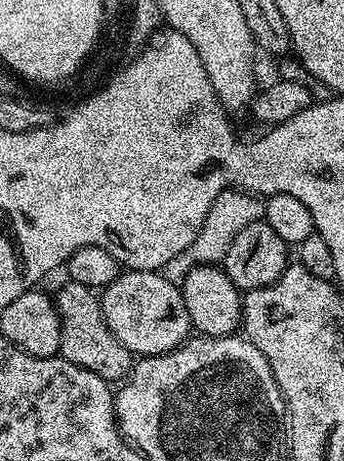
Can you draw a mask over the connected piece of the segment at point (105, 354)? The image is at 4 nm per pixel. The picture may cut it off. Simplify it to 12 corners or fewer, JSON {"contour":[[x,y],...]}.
{"contour":[[70,280],[53,294],[59,354],[108,384],[133,355],[103,322],[100,299]]}

